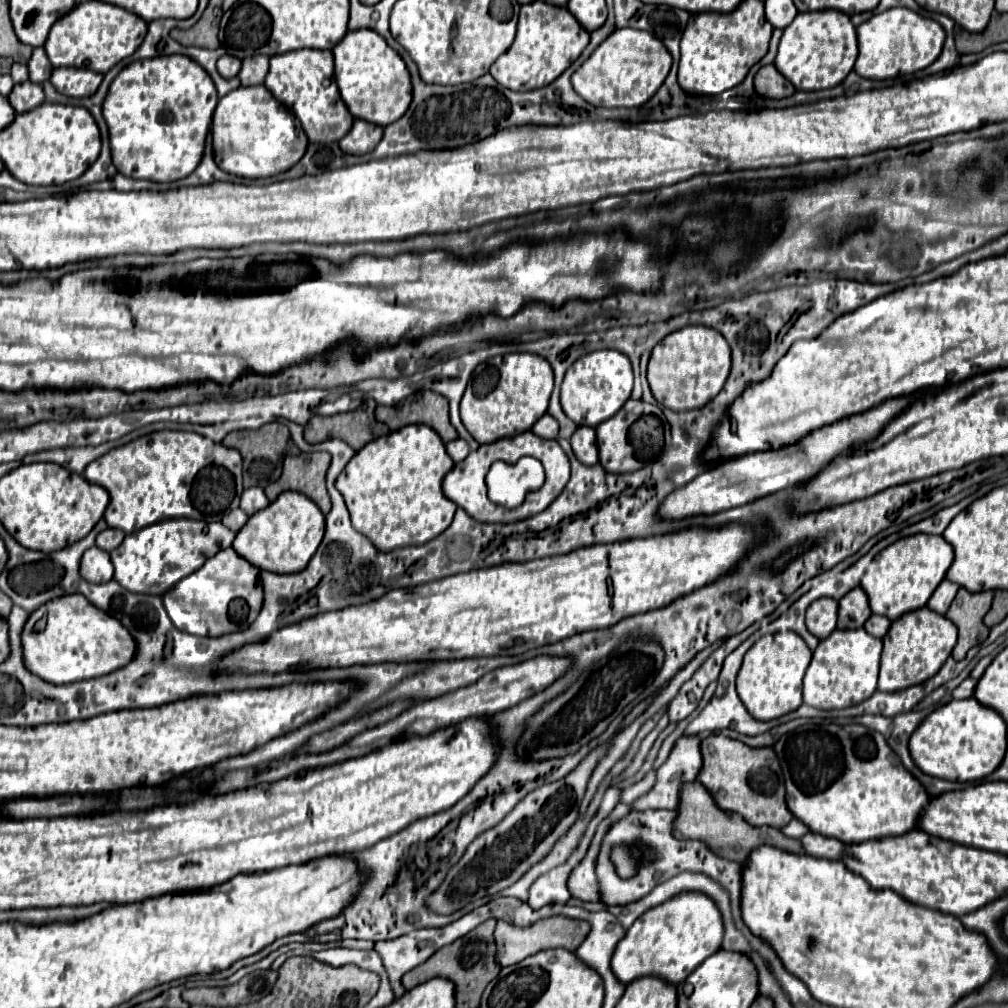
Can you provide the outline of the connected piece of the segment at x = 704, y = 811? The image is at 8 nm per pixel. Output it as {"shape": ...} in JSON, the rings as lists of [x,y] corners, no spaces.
{"shape":[[[700,781],[682,785],[680,799],[682,799],[682,803],[678,807],[678,819],[674,823],[676,839],[680,837],[680,839],[700,839],[700,841],[706,841],[714,853],[718,853],[720,857],[726,857],[730,861],[736,861],[736,863],[746,863],[748,855],[756,847],[762,847],[762,845],[772,845],[772,847],[778,847],[778,849],[788,851],[788,853],[804,855],[804,847],[800,845],[800,841],[792,839],[792,837],[786,837],[780,829],[768,827],[768,825],[752,827],[738,813],[720,809],[716,805],[716,801],[712,801],[712,793],[708,793],[708,789],[704,789],[704,785],[700,785]]]}

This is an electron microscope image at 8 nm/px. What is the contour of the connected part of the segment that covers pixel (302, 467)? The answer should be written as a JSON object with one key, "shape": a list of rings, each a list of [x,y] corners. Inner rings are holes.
{"shape":[[[310,453],[300,457],[286,457],[282,477],[266,487],[266,497],[274,501],[280,493],[292,489],[310,497],[324,515],[330,511],[330,497],[326,491],[326,471],[330,453]]]}

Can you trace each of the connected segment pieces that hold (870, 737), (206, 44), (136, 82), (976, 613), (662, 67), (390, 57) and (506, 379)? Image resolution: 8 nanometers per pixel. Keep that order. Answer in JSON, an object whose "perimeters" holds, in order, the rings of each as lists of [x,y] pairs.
{"perimeters":[[[[808,723],[792,733],[780,735],[774,743],[786,779],[786,803],[796,819],[804,821],[814,833],[840,839],[848,845],[870,839],[898,837],[918,829],[924,807],[932,801],[922,783],[900,765],[900,757],[892,753],[882,733],[858,723],[850,725],[818,725]]],[[[212,1],[194,27],[186,31],[174,29],[170,35],[184,47],[192,45],[192,47],[204,47],[204,49],[218,49],[220,41],[218,41],[218,29],[214,25],[214,19],[216,19],[216,3]]],[[[186,55],[132,61],[112,81],[102,113],[110,129],[112,163],[130,179],[172,183],[188,177],[204,155],[218,93],[204,67]]],[[[962,587],[952,601],[946,617],[958,627],[958,643],[952,651],[956,661],[962,661],[972,647],[980,645],[988,637],[988,627],[982,623],[982,619],[992,605],[992,597],[994,591],[970,593]]],[[[616,29],[572,75],[574,91],[596,107],[640,107],[664,83],[672,67],[672,55],[648,31]]],[[[372,29],[348,31],[332,49],[334,77],[348,111],[356,119],[386,127],[398,121],[412,103],[412,81],[402,57]]],[[[510,353],[488,359],[478,365],[460,403],[460,417],[464,427],[476,441],[492,443],[532,429],[532,425],[546,413],[554,389],[554,371],[550,363],[534,353]]]]}

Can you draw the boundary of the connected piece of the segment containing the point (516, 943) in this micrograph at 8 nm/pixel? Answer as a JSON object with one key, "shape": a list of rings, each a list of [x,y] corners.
{"shape":[[[548,917],[548,919],[540,919],[536,925],[528,925],[524,929],[516,927],[516,925],[508,925],[506,921],[498,921],[496,931],[494,931],[494,939],[498,945],[498,961],[500,965],[514,965],[520,963],[524,957],[530,957],[542,949],[556,949],[556,947],[564,947],[568,951],[576,951],[580,947],[580,943],[584,941],[584,937],[588,937],[586,933],[590,933],[590,927],[586,925],[586,921],[578,921],[578,919],[568,919],[568,917]]]}

